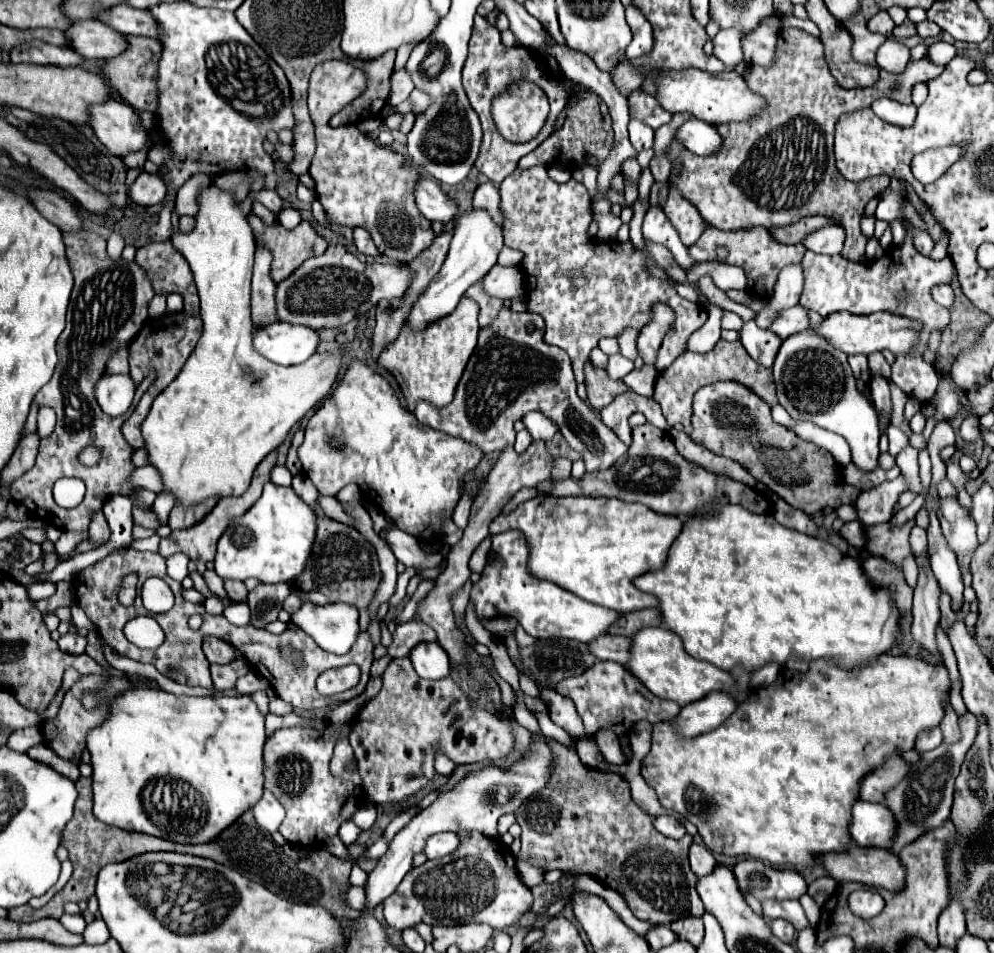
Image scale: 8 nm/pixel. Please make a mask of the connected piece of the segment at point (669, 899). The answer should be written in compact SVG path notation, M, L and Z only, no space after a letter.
M551 741L551 749L559 751L557 767L553 769L553 775L549 779L549 785L541 791L529 797L527 801L527 813L517 811L517 823L521 825L521 855L535 861L533 865L549 871L549 869L575 869L577 873L587 873L597 877L597 881L605 883L607 887L621 893L633 911L633 915L641 921L649 923L663 923L669 925L671 921L683 919L685 915L701 917L705 913L703 901L695 889L697 877L689 867L689 847L693 843L691 835L685 835L681 841L669 839L661 835L653 821L655 817L643 813L629 795L629 783L619 777L617 773L603 773L593 767L587 767L579 761L579 755L567 747L559 747Z

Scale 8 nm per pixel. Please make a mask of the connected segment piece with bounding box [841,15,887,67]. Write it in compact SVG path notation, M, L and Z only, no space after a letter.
M857 15L857 17L851 17L849 21L841 21L841 23L845 25L845 29L853 37L853 49L851 49L853 59L857 63L879 67L877 61L875 61L875 53L877 53L879 45L883 45L887 37L869 31L866 25L871 17L873 15Z

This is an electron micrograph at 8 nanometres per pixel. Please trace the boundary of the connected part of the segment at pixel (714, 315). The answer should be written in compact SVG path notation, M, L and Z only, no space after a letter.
M707 305L707 313L709 313L709 319L707 323L697 329L697 333L693 333L693 337L689 339L689 345L687 349L689 351L695 351L695 353L707 353L715 347L715 343L721 339L719 337L719 331L721 331L721 317L725 313L723 307L719 305Z

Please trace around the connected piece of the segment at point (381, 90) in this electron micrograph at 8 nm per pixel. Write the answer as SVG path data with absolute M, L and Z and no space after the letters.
M387 51L373 61L359 61L359 69L367 71L367 75L369 75L367 91L363 93L363 97L357 99L357 103L351 103L343 111L339 111L329 121L329 125L341 127L341 125L357 123L363 117L379 115L379 111L385 107L389 91L391 91L389 79L393 73L393 63L395 63L395 51Z

